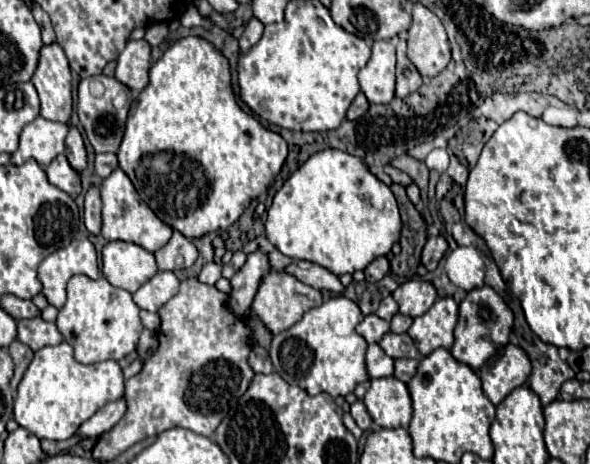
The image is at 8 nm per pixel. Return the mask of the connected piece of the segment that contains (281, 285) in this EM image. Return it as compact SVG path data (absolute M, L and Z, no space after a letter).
M271 269L271 271L263 277L263 281L261 281L261 285L259 285L259 291L257 291L255 299L253 299L251 311L259 317L259 321L261 321L273 335L277 335L277 333L289 329L291 325L295 325L295 323L303 317L303 313L305 313L307 309L313 309L313 307L317 307L317 305L321 305L321 291L317 291L317 289L313 289L313 287L307 287L305 283L301 283L299 279L295 279L295 275L287 273L285 269L281 269L281 271Z

